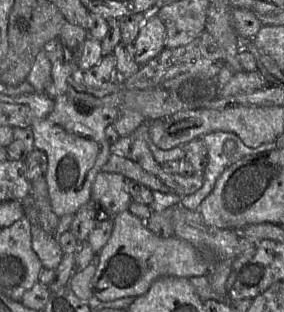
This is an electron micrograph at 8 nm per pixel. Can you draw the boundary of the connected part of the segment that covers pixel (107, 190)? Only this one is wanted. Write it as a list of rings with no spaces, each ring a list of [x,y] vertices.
[[[99,172],[92,185],[91,201],[108,217],[129,210],[132,202],[126,186],[127,179],[118,173]]]

